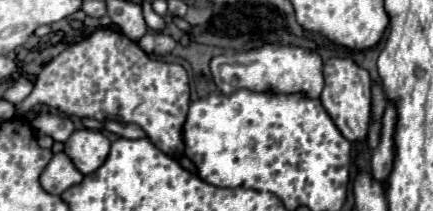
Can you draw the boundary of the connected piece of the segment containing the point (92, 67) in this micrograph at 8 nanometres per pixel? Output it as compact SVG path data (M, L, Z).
M97 29L81 43L69 45L59 53L39 73L33 93L17 109L25 113L35 105L47 105L79 119L135 123L171 159L181 159L185 153L183 121L189 109L187 71L179 63L151 59L135 41L113 29Z

